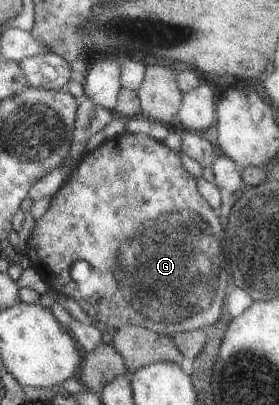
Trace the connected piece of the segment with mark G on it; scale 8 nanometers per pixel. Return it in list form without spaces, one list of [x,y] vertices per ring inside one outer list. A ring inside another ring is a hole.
[[[121,133],[114,137],[102,141],[93,151],[88,151],[80,160],[75,164],[74,168],[70,170],[66,180],[62,186],[51,195],[50,206],[44,211],[44,214],[34,221],[34,226],[30,230],[27,237],[26,248],[24,250],[25,263],[30,265],[38,274],[43,282],[47,285],[48,290],[52,290],[54,295],[66,296],[73,298],[80,306],[80,308],[95,322],[95,325],[102,329],[113,332],[122,325],[131,324],[144,327],[159,335],[170,337],[174,333],[182,331],[191,331],[194,329],[203,329],[216,322],[218,315],[224,309],[222,298],[224,298],[224,290],[226,290],[226,256],[214,256],[214,236],[218,238],[220,234],[220,220],[216,218],[216,208],[213,209],[201,196],[198,194],[195,182],[196,179],[190,175],[180,162],[179,152],[172,151],[164,145],[163,142],[157,141],[144,133]],[[76,260],[84,260],[88,262],[88,266],[96,271],[96,274],[104,274],[104,298],[100,298],[100,302],[87,302],[80,297],[80,290],[76,287],[76,282],[70,279],[69,275],[70,266]]]

